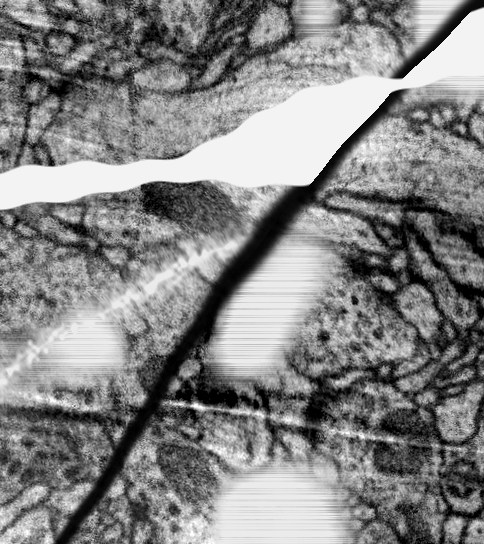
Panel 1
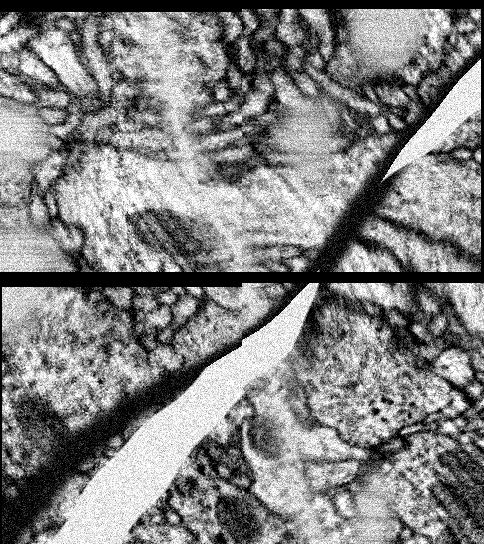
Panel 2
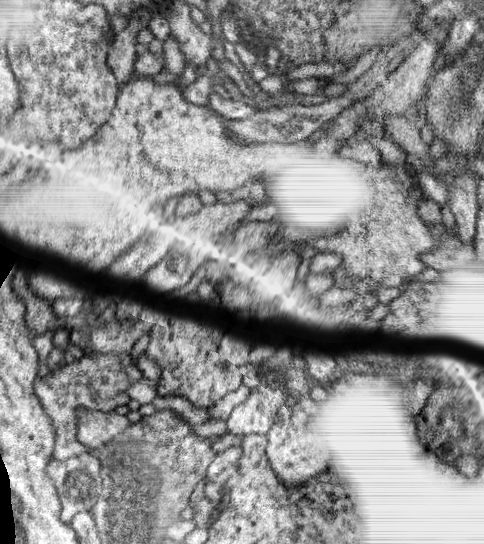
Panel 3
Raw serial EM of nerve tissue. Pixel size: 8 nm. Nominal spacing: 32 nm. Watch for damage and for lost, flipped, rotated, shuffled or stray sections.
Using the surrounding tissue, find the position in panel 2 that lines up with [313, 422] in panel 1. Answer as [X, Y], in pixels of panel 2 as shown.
[360, 474]

